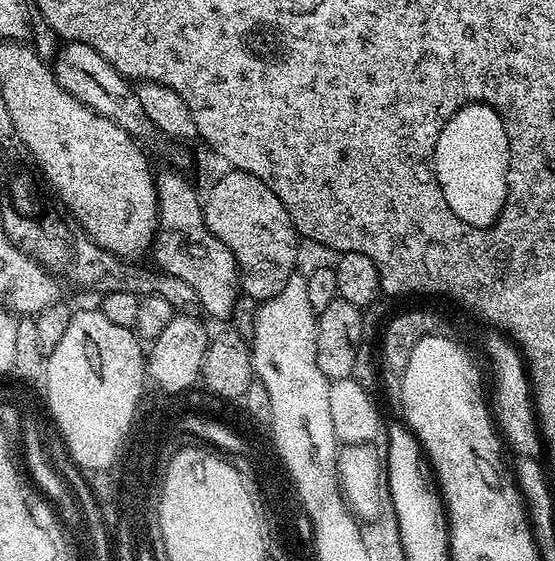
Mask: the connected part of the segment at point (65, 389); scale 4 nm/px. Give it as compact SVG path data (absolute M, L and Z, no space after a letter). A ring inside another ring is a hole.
M77 308L70 319L70 327L66 327L66 332L63 333L58 347L54 347L54 351L47 354L42 378L42 384L44 384L45 389L43 392L46 394L46 400L47 403L50 404L51 409L55 409L56 417L59 417L60 425L64 427L68 441L72 444L72 451L76 454L76 457L80 458L80 461L82 461L84 465L106 465L112 460L113 454L116 453L117 446L121 444L120 437L123 437L124 429L129 426L129 418L131 418L133 408L132 405L135 405L137 408L141 406L141 398L146 392L146 386L144 386L144 381L146 385L146 353L143 348L140 350L140 345L142 346L141 338L137 336L131 328L119 326L114 323L113 320L106 319L106 315L104 315L99 308Z

